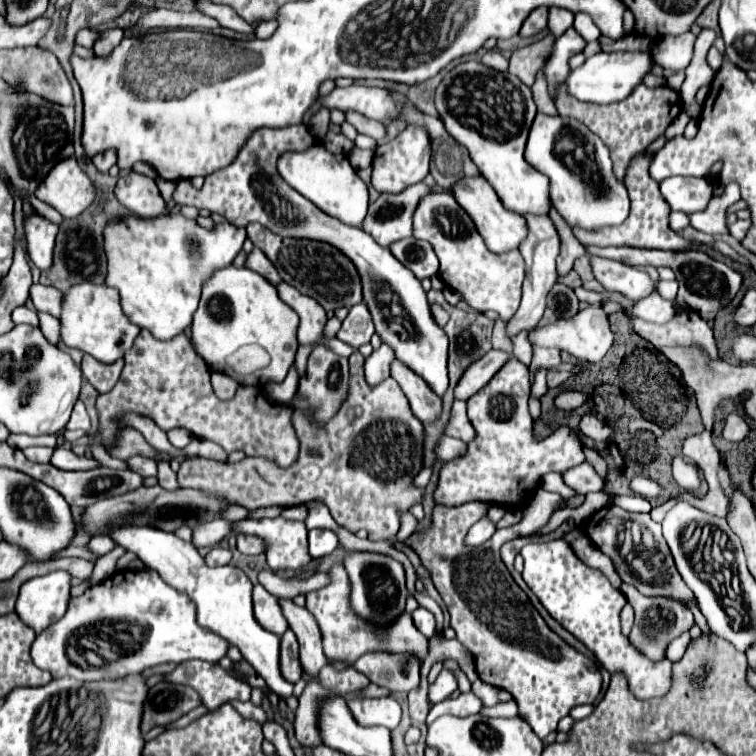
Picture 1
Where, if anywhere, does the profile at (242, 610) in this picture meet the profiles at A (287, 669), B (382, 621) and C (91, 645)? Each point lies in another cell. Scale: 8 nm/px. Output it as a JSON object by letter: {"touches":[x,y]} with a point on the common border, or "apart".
{"A":{"touches":[280,664]},"B":"apart","C":{"touches":[191,601]}}

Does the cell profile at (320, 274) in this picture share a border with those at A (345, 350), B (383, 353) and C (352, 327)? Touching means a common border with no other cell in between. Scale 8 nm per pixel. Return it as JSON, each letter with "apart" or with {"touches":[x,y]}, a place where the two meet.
{"A":{"touches":[305,295]},"B":"apart","C":{"touches":[356,303]}}

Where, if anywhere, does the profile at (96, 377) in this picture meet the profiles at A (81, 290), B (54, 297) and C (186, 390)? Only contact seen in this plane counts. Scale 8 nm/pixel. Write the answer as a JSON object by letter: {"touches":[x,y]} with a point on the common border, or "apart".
{"A":{"touches":[100,361]},"B":"apart","C":{"touches":[118,379]}}

